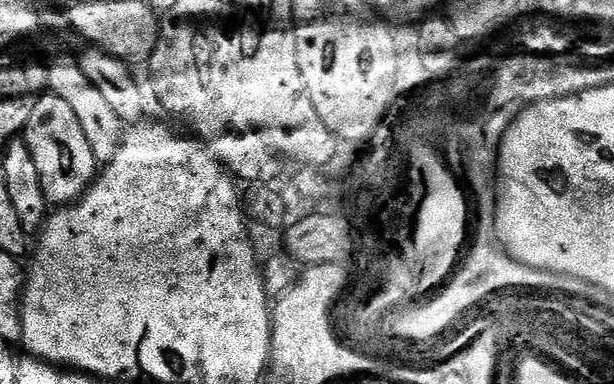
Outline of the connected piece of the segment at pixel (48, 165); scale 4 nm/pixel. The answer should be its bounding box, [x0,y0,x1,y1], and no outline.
[25,92,97,208]

